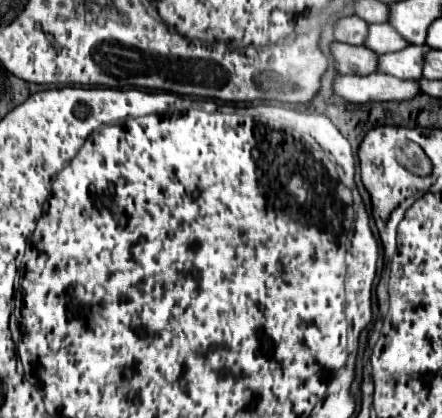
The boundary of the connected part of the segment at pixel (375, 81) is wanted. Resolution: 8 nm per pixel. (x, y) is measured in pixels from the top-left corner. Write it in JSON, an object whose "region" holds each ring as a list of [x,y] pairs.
{"region":[[[383,72],[369,76],[337,76],[335,94],[349,102],[387,102],[387,100],[409,100],[421,94],[417,80],[397,80]]]}

